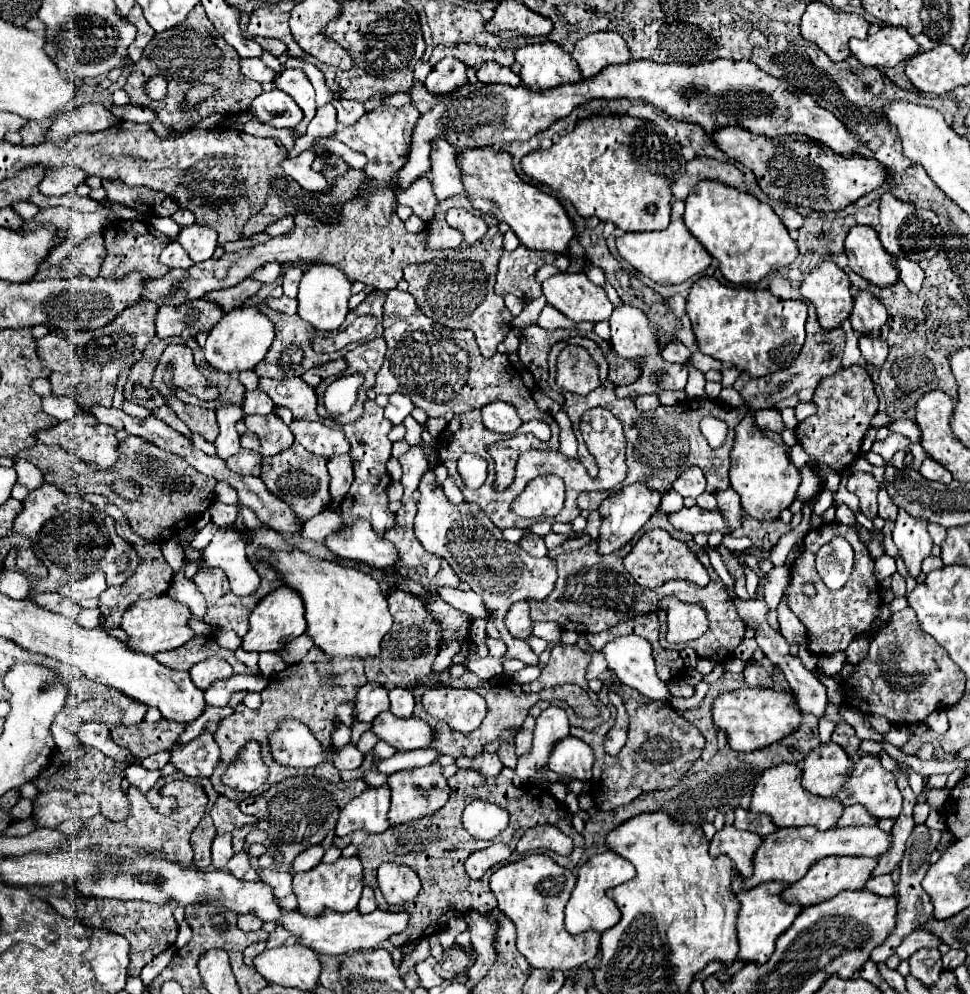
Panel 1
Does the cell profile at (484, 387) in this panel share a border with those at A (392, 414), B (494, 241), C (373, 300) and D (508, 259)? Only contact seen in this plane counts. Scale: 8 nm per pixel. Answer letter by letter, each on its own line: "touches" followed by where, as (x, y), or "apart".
A: touches (406, 395)
B: touches (448, 326)
C: touches (383, 315)
D: apart

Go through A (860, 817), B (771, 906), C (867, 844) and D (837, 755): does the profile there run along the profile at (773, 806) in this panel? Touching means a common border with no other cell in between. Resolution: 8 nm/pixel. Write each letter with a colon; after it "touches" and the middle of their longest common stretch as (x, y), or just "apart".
A: touches (840, 817)
B: apart
C: touches (808, 825)
D: touches (809, 791)

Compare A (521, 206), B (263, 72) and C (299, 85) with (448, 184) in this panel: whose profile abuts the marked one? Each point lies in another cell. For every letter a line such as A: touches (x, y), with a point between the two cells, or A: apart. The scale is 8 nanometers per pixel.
A: touches (460, 173)
B: apart
C: apart

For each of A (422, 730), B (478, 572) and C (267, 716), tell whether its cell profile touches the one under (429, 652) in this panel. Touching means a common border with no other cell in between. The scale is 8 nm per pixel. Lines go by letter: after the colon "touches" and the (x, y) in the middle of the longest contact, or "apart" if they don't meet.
A: apart
B: apart
C: touches (364, 670)

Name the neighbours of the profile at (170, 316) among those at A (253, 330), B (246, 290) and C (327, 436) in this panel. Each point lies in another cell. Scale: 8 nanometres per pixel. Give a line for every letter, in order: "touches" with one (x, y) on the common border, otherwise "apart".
A: touches (217, 321)
B: touches (215, 304)
C: apart

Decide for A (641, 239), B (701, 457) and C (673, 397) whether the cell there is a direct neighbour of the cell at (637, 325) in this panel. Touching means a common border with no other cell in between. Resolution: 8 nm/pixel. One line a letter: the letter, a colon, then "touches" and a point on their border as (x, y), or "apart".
A: apart
B: touches (617, 395)
C: touches (670, 390)

